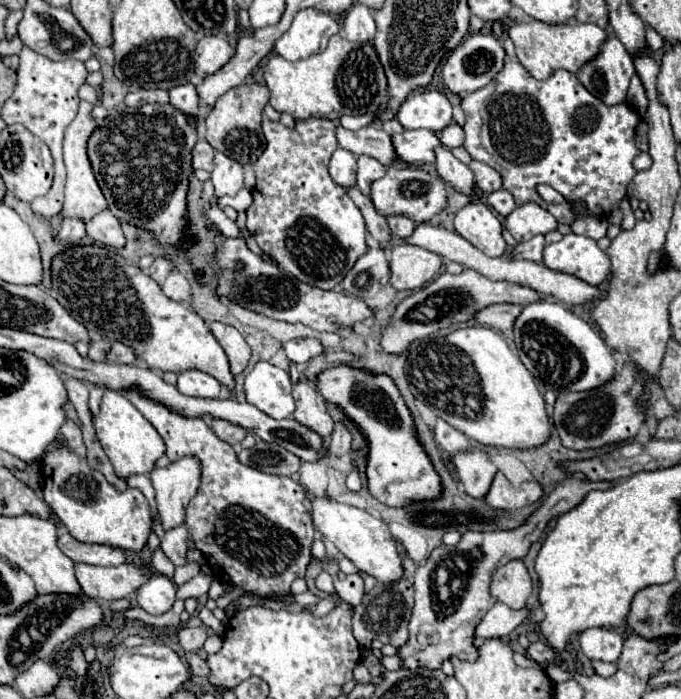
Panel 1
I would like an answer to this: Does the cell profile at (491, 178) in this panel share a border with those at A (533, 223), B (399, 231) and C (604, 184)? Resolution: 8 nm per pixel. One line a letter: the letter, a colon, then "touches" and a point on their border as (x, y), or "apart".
A: apart
B: apart
C: touches (492, 167)

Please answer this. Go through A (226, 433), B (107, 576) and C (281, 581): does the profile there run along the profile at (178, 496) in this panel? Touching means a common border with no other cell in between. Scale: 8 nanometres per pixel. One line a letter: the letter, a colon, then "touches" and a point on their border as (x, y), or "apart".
A: apart
B: apart
C: touches (199, 480)

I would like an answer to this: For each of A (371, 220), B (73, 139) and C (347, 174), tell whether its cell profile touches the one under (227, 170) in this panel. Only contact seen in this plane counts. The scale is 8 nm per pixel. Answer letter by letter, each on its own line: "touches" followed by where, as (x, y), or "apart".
A: apart
B: apart
C: apart

